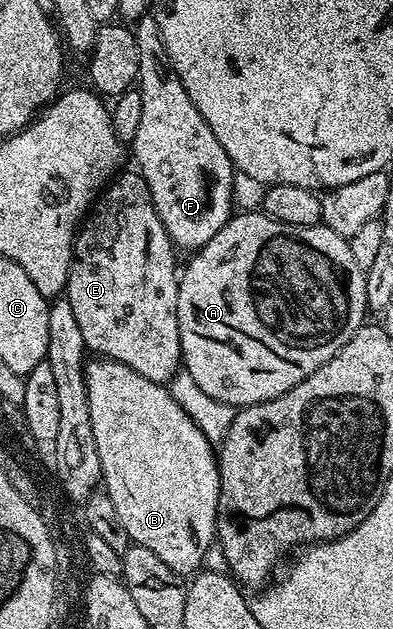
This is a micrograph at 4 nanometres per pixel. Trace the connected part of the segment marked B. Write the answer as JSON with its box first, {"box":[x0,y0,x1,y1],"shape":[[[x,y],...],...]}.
{"box":[87,358,219,578],"shape":[[[106,358],[88,359],[87,370],[87,389],[89,390],[89,418],[93,422],[93,442],[97,446],[97,458],[101,458],[101,470],[103,478],[102,487],[105,489],[107,497],[113,502],[113,507],[117,509],[117,518],[121,518],[121,526],[125,526],[127,539],[131,544],[140,544],[145,546],[145,550],[153,550],[169,570],[179,573],[180,577],[187,578],[195,574],[204,567],[207,552],[216,543],[215,519],[219,513],[219,461],[217,459],[216,449],[210,440],[201,434],[201,430],[181,410],[181,406],[171,397],[170,391],[164,385],[157,382],[149,382],[149,378],[141,378],[137,370],[125,366],[116,360]]]}

